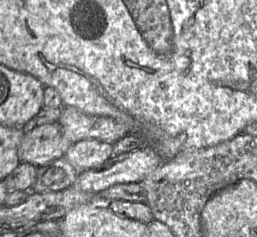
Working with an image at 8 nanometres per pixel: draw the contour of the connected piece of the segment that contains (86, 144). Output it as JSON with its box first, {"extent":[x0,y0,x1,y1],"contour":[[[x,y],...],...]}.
{"extent":[64,140,113,171],"contour":[[[82,140],[70,145],[64,158],[78,171],[99,168],[112,157],[113,144]]]}

